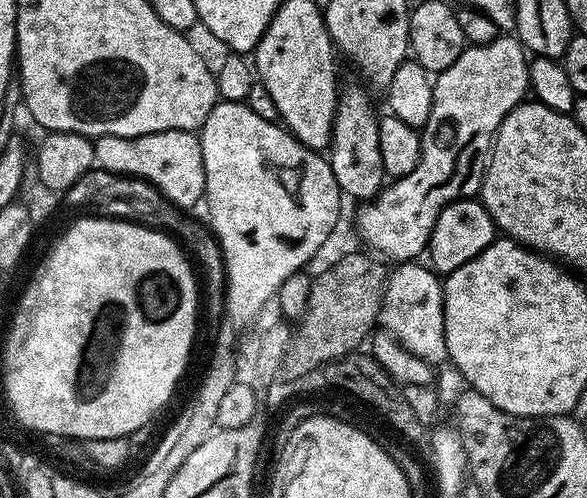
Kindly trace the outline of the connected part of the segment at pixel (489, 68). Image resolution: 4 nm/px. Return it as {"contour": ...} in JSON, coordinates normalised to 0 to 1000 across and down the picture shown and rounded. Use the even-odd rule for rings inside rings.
{"contour":[[[852,68],[831,88],[792,94],[780,124],[741,155],[736,171],[739,213],[726,253],[716,265],[719,309],[712,333],[698,349],[670,359],[647,380],[642,394],[612,412],[606,458],[613,464],[615,478],[635,498],[627,496],[635,508],[654,518],[663,514],[668,526],[702,526],[721,516],[729,480],[736,476],[739,446],[746,446],[746,430],[753,430],[753,422],[767,406],[804,398],[816,388],[845,263],[852,259],[859,233],[869,229],[869,221],[894,199],[903,177],[901,122],[893,120],[893,112],[896,114],[894,98],[877,70]]]}

